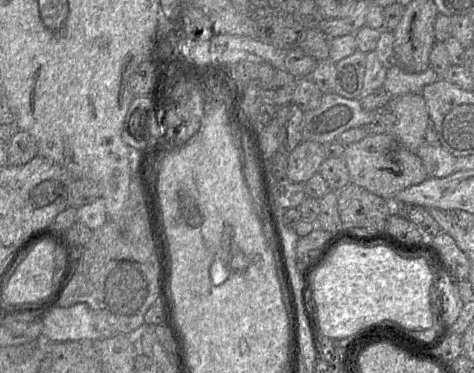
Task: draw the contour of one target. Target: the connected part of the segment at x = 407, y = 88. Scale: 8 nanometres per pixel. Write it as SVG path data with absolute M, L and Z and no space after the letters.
M397 64L387 70L384 87L392 97L408 93L421 93L424 87L438 80L437 73L430 67L424 72L410 73Z

